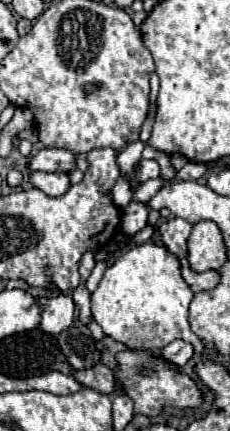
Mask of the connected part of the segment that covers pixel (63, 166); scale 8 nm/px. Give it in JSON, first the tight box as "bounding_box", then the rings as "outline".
{"bounding_box":[30,148,76,174],"outline":[[[42,148],[30,160],[32,170],[40,172],[64,172],[70,174],[76,170],[76,154],[62,148]]]}

